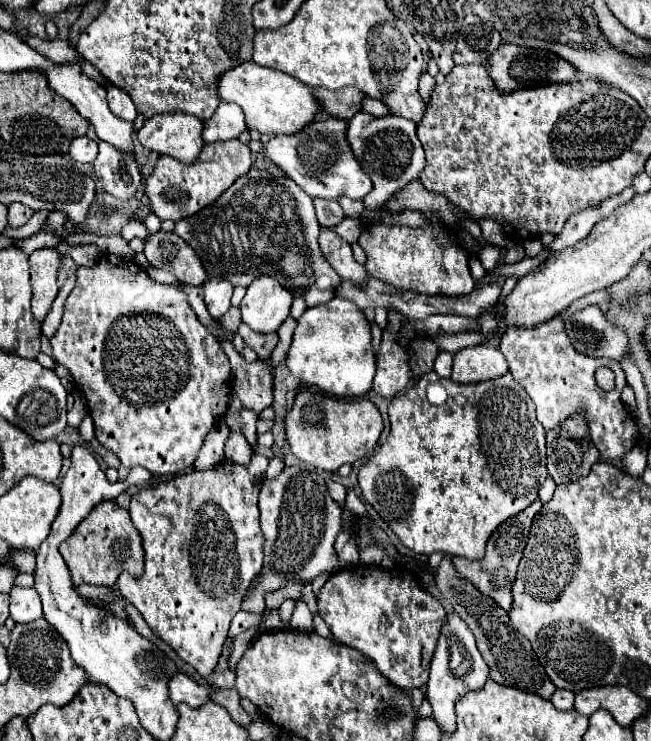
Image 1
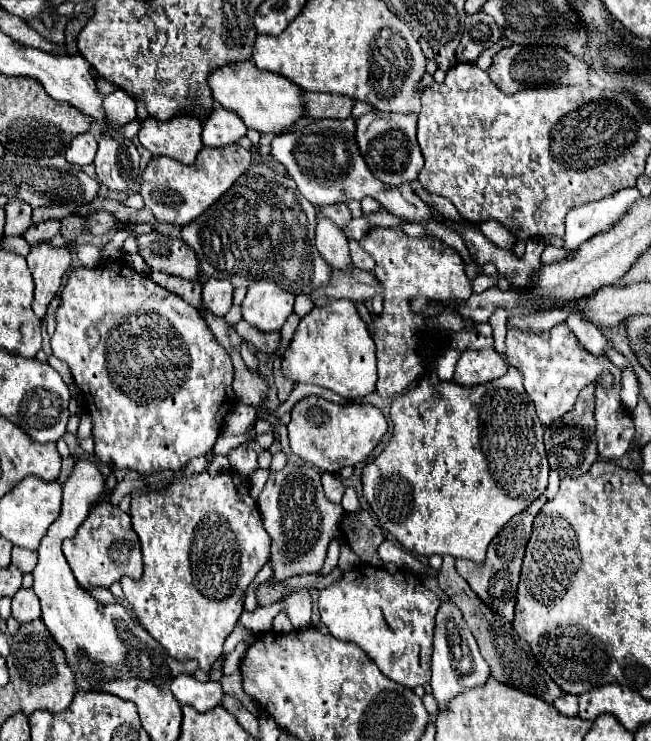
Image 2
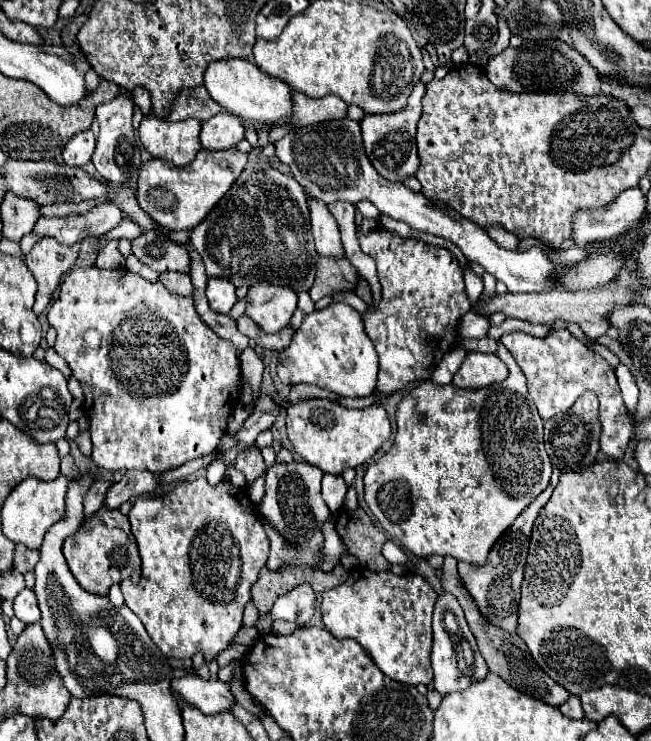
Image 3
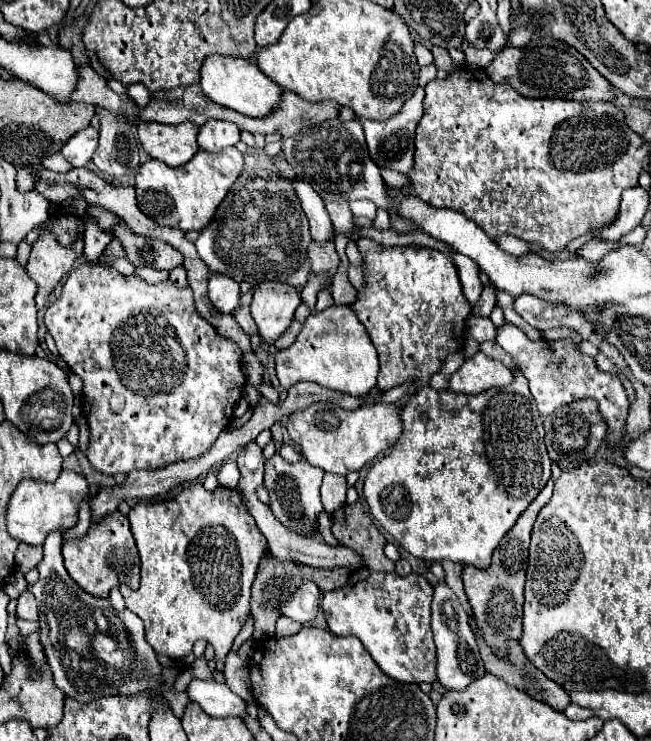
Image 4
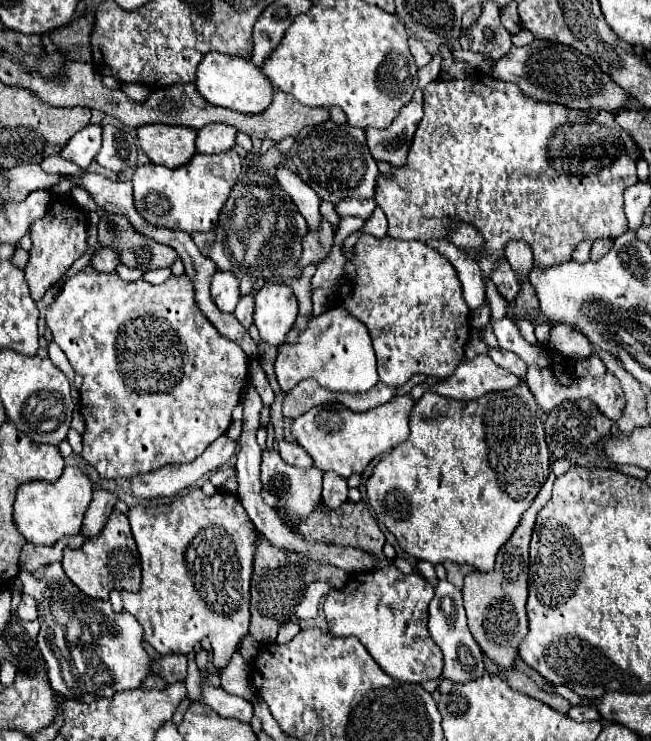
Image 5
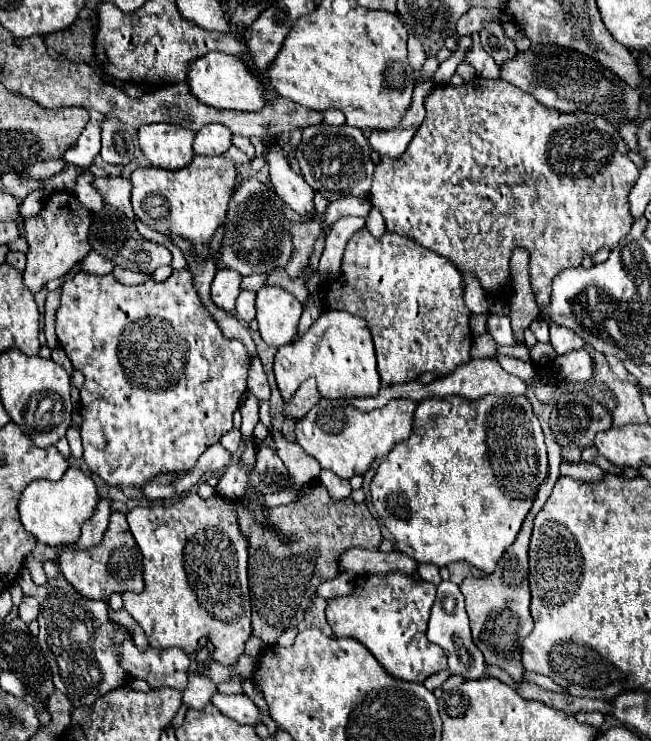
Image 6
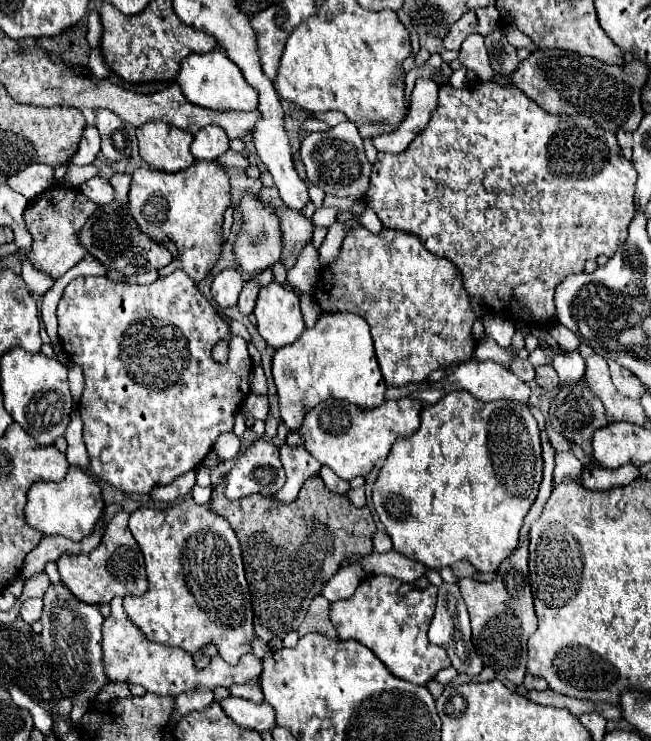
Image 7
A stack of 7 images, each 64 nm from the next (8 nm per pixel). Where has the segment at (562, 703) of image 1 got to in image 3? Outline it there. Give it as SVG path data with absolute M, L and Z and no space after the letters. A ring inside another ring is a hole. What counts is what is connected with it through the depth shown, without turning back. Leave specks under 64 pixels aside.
M570 696L562 706L558 706L560 708L560 712L564 714L564 716L568 716L568 718L584 718L584 712L582 712L582 706L580 706L580 700L578 700L578 696Z

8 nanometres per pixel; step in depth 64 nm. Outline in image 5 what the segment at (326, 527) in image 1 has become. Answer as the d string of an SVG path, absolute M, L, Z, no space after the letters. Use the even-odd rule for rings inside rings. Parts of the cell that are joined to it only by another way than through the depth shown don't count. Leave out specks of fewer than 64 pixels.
M276 450L262 452L262 488L282 496L282 506L278 506L286 516L288 522L302 522L310 512L314 512L314 506L320 504L320 492L322 492L322 470L312 468L294 468L286 464Z

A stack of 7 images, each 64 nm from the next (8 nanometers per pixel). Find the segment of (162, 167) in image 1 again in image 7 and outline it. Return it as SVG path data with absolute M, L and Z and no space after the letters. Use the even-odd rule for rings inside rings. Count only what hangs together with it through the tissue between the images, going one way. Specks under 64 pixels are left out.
M196 160L190 168L172 174L152 168L138 168L132 174L128 196L128 208L138 222L138 228L152 240L170 238L178 246L178 260L170 262L166 268L160 268L160 276L168 276L180 268L196 282L204 280L220 258L222 222L224 212L230 206L230 180L226 168L210 160Z

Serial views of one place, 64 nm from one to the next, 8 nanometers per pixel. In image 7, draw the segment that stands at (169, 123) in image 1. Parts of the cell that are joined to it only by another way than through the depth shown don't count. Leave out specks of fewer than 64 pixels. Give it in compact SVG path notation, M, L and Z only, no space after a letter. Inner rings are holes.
M148 122L136 130L138 136L138 146L140 146L140 156L156 170L164 172L178 172L188 168L194 162L194 156L190 154L190 144L192 144L192 134L180 128L174 128L166 122Z

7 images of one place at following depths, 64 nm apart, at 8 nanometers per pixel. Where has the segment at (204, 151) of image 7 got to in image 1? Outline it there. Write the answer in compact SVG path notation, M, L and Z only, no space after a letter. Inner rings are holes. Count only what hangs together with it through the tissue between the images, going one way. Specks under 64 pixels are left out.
M220 102L216 112L210 120L204 122L204 142L218 142L218 140L234 140L240 136L240 132L246 130L244 124L244 112L238 108L238 104Z

